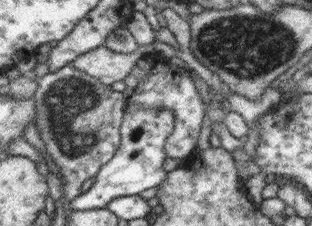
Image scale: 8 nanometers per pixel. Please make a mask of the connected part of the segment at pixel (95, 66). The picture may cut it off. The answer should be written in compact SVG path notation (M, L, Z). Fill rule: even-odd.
M152 43L139 44L131 53L118 52L103 45L82 54L71 65L95 78L99 78L104 84L111 85L115 81L123 81L129 77L141 59L150 55L152 51Z

